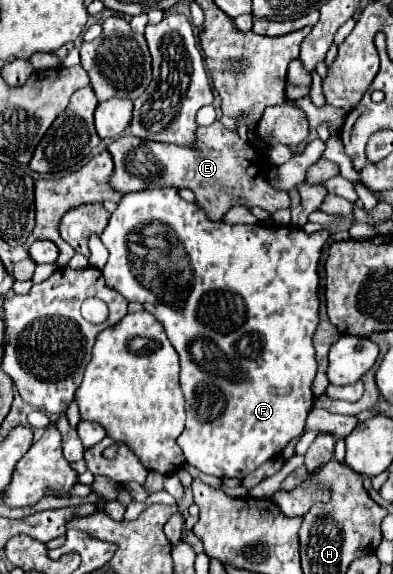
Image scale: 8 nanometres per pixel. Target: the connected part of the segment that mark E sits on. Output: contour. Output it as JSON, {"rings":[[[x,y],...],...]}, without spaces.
{"rings":[[[219,121],[195,131],[193,147],[175,143],[155,143],[133,135],[117,137],[109,147],[115,163],[113,187],[121,193],[141,191],[147,187],[187,187],[195,193],[195,201],[209,219],[219,221],[233,205],[261,207],[267,213],[289,209],[289,195],[277,191],[267,179],[267,161],[255,153],[253,147],[241,141],[233,131],[227,131]]]}

